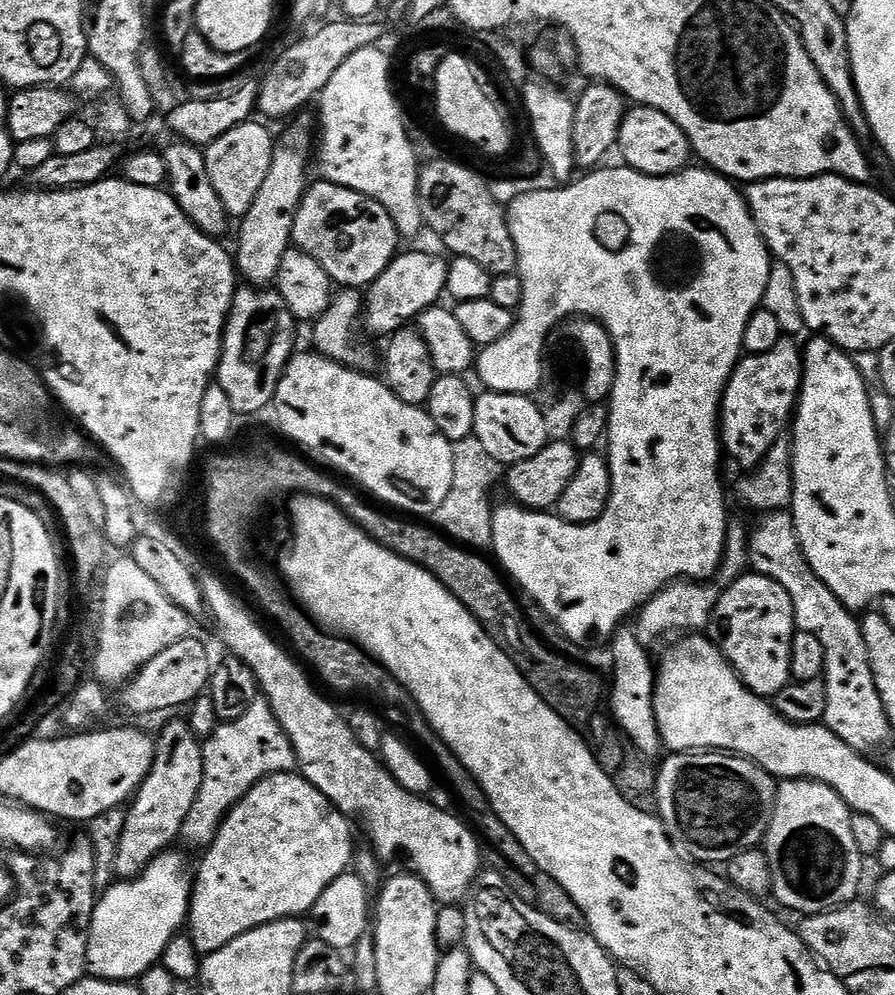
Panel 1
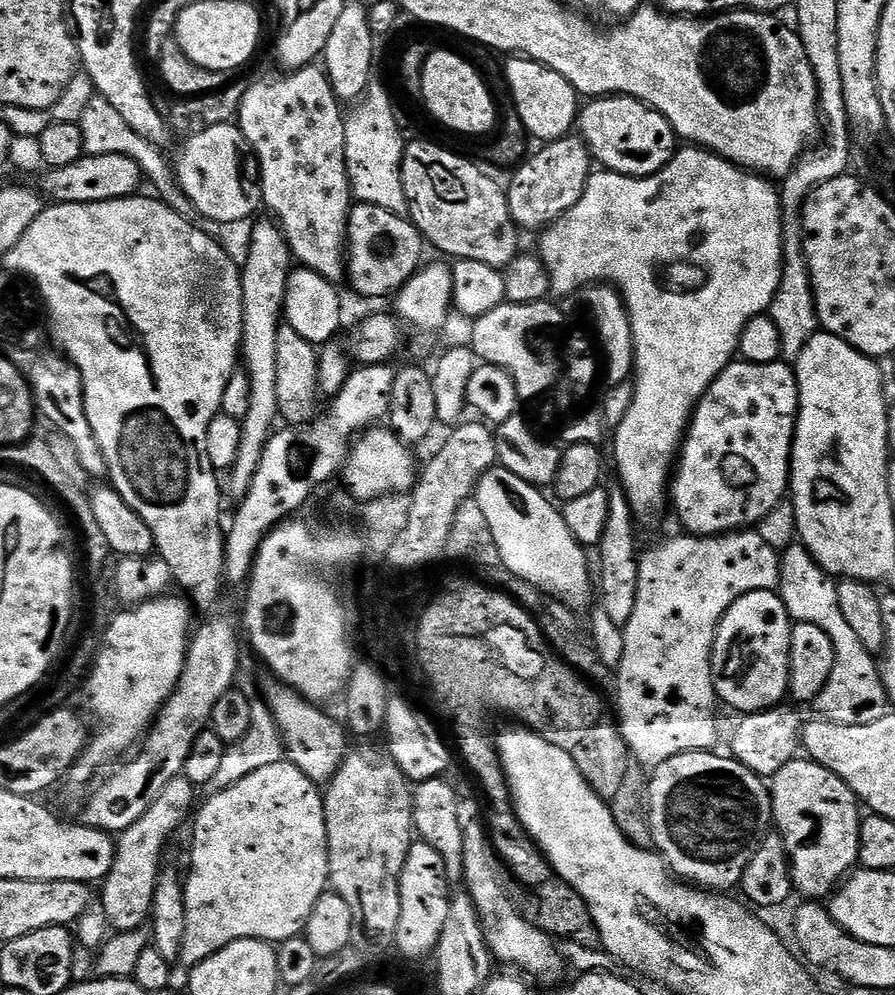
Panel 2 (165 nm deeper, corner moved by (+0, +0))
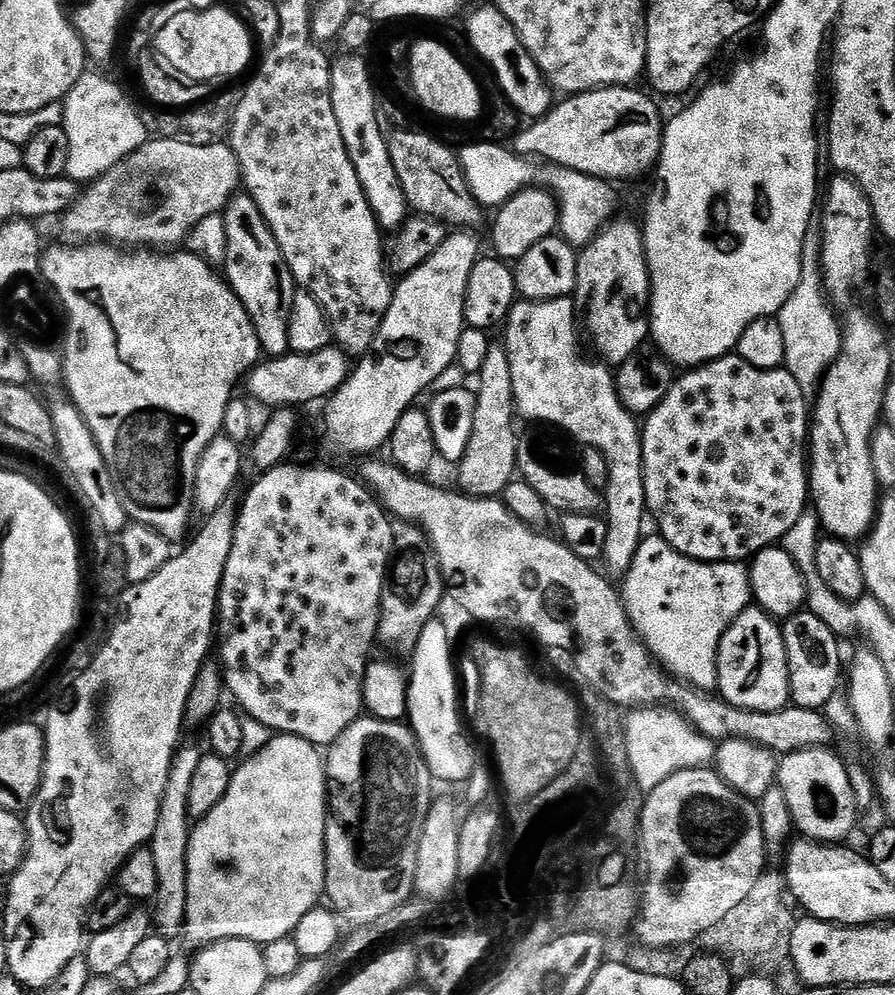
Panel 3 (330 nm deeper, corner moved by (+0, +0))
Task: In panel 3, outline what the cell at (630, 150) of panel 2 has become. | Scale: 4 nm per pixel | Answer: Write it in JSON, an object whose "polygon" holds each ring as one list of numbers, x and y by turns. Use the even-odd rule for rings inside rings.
{"polygon":[[605,86,593,88,591,92,578,92,555,105,547,116,539,117,515,137,514,148,521,157,536,156,541,161,581,172,587,176,596,176,600,180,632,180,635,176,644,176,655,169,660,151,664,145,665,117,660,117,656,104,648,96,635,92,632,86]]}

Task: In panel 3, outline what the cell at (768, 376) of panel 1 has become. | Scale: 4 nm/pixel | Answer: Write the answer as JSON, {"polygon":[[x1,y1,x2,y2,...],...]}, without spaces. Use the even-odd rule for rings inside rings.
{"polygon":[[729,354,720,357,719,360,712,360,709,364,701,364,698,368,685,371,684,377,677,379,672,385,672,389,666,394,666,398,655,408,653,412,647,413,646,419,642,424,642,439,644,441,644,489,646,490,646,509,647,515,656,519,659,535,663,536,664,541,670,546,674,546,674,550,678,550,682,554,686,554,695,560,735,560,737,562,748,562,753,559,764,548,771,548,779,545,783,541,786,530,790,530,790,526,794,526,794,522,798,522,798,518,802,518,802,514,810,504,810,489,808,486,808,470,809,465,806,463,806,445,810,440,810,400,802,394,802,386,798,386,798,382,794,382,794,378,790,373,785,372,783,367,771,368,770,370,762,370,758,366,750,366,750,362,746,362,740,356]]}

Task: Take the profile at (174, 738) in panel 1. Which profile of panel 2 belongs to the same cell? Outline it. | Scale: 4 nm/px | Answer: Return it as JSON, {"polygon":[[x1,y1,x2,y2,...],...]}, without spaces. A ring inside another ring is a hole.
{"polygon":[[181,774,166,782,166,790,154,798,154,806,134,822,116,840,116,857,112,872,102,882,104,893,99,893,98,903,106,910,109,929,117,933,127,933,136,927,149,923,154,902,154,890,162,871,160,855,168,844,168,839,193,815,197,803,197,785,192,784,187,776],[196,800,196,801,195,801],[192,803,193,808,192,808],[189,815,189,816,188,816],[188,816,188,817,187,817]]}

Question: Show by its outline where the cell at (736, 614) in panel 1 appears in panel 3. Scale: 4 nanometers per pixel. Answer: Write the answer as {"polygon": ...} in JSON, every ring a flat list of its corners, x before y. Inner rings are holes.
{"polygon":[[749,606,728,627,716,655,719,695,748,712,773,712,789,707,790,678,781,625,759,606]]}

